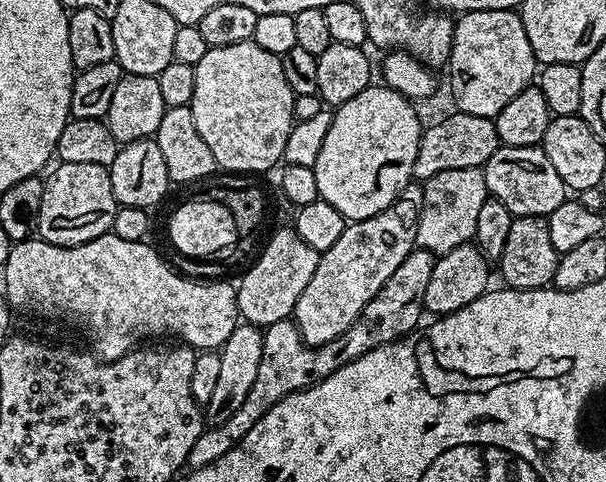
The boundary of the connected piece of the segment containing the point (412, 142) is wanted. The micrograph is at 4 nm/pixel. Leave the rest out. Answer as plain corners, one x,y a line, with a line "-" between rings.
371,85
333,111
331,129
327,129
323,149
319,149
319,161
315,161
312,169
315,182
319,185
320,198
335,205
335,209
343,213
345,220
356,221
375,217
375,213
383,213
387,205
397,200
397,194
403,190
405,184
413,179
415,153
419,153
423,130
423,122
421,123
413,107
416,106
410,100
404,99
395,89
384,85

